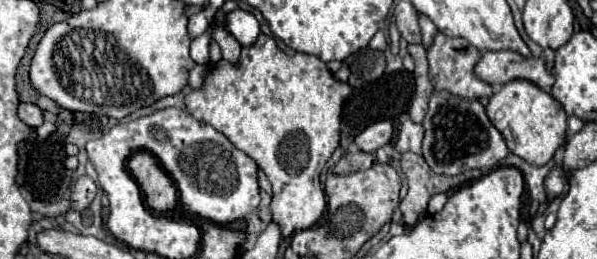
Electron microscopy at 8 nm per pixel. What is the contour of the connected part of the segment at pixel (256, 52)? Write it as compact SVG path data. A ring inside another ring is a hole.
M261 33L253 47L245 47L241 51L239 65L221 61L205 77L203 89L193 89L185 97L185 103L187 111L195 119L209 123L213 129L223 133L237 149L247 153L259 165L259 169L265 171L273 187L273 221L281 227L281 235L289 237L295 231L311 229L325 213L327 203L319 183L319 175L339 145L341 107L349 93L351 87L337 81L321 59L305 53L287 55L277 47L273 37Z

